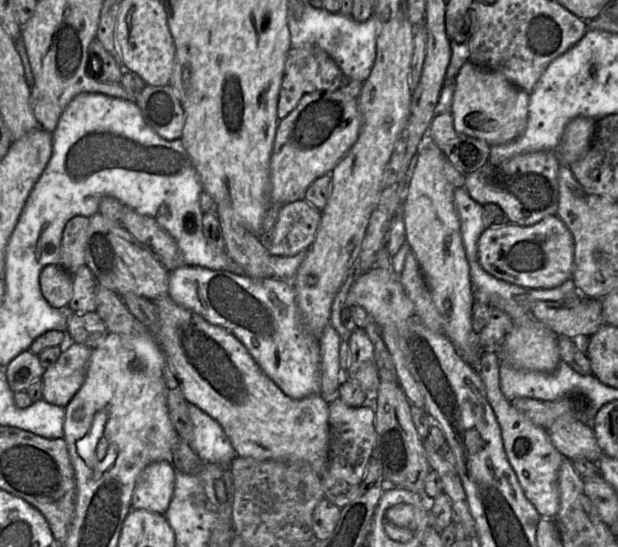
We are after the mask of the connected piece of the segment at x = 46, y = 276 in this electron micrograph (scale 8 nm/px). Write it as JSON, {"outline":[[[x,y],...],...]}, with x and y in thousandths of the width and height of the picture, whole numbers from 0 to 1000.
{"outline":[[[76,484],[65,501],[65,527],[74,550],[91,565],[110,559],[118,537],[118,503],[97,484]]]}

